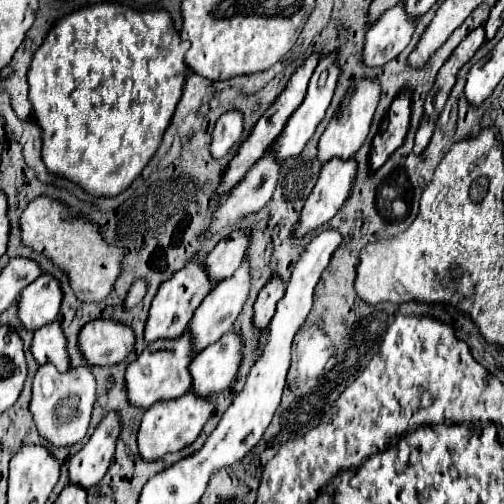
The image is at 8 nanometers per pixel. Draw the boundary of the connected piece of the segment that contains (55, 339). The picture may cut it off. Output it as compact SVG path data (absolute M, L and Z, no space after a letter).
M58 322L42 326L34 332L32 340L32 356L38 364L54 364L60 372L66 372L68 366L68 352L66 352L66 338Z

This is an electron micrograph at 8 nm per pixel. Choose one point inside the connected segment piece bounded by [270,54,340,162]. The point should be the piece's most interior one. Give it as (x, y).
(302, 124)

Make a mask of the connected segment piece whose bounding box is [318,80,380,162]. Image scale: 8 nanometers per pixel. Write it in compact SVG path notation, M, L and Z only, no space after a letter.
M356 80L354 82L354 86L348 90L346 98L342 100L342 104L338 108L338 114L332 116L332 120L328 122L326 130L320 136L320 142L318 142L320 162L328 162L332 158L348 160L358 152L358 148L364 144L364 140L368 136L370 122L372 122L376 106L378 106L378 98L380 98L380 84L376 80L374 82L372 80Z

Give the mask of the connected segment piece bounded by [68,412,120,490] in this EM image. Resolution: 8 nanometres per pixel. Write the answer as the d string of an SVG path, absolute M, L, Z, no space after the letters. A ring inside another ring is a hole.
M114 412L106 414L104 420L94 430L94 434L90 436L90 440L86 442L86 446L70 458L68 478L72 484L84 486L88 490L90 486L96 486L104 478L114 458L114 444L118 432L120 418Z

